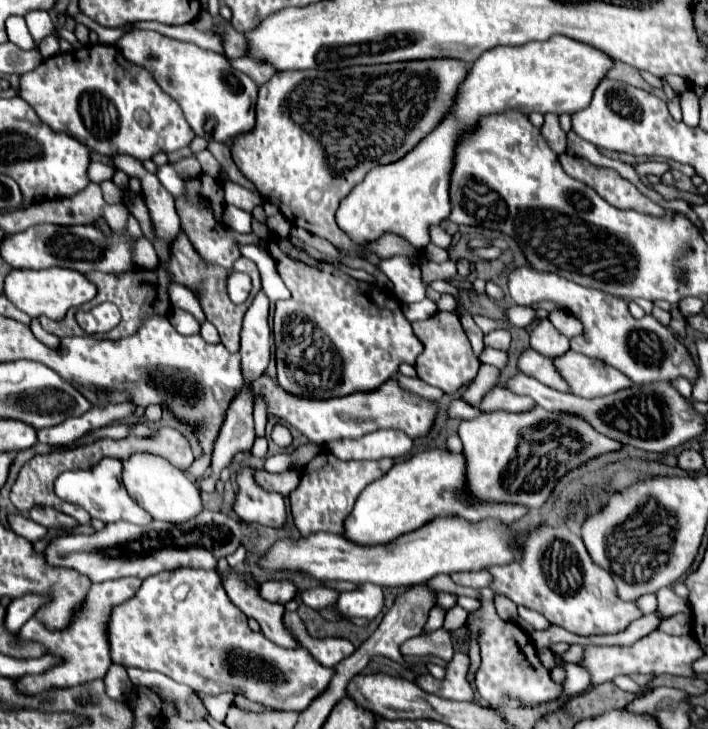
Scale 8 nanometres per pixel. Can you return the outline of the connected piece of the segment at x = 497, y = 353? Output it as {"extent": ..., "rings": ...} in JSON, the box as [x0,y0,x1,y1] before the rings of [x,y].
{"extent":[479,348,507,368],"rings":[[[485,348],[479,354],[479,360],[481,360],[481,364],[491,364],[495,368],[503,368],[507,362],[507,354],[501,350],[495,350],[495,348]]]}

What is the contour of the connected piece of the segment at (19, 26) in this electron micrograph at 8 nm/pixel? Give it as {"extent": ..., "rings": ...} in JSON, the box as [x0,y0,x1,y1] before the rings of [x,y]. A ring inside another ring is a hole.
{"extent":[7,16,37,50],"rings":[[[11,16],[11,18],[7,20],[7,34],[9,34],[9,42],[13,42],[15,46],[19,46],[19,48],[23,48],[23,50],[37,48],[33,36],[31,36],[29,30],[27,30],[25,18],[21,18],[21,16]]]}

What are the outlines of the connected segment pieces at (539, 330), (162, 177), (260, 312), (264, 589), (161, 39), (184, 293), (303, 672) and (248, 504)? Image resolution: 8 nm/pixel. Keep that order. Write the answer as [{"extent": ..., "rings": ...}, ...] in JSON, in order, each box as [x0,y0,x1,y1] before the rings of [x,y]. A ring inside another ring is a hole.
[{"extent":[531,318,569,358],"rings":[[[543,318],[531,332],[531,348],[547,358],[551,358],[549,354],[561,356],[569,350],[569,340],[557,332],[557,328],[553,328],[549,318]]]},{"extent":[157,164,185,196],"rings":[[[165,164],[160,166],[157,177],[165,189],[173,196],[183,196],[185,194],[184,181],[176,173],[172,165]]]},{"extent":[241,290,271,382],"rings":[[[261,290],[249,310],[245,312],[243,318],[243,328],[241,328],[241,364],[243,364],[243,374],[247,376],[249,382],[259,378],[265,370],[271,358],[271,329],[268,322],[269,300],[265,292]]]},{"extent":[259,580,297,604],"rings":[[[269,580],[269,582],[263,582],[261,588],[259,588],[261,596],[269,602],[281,602],[281,604],[287,604],[289,600],[295,598],[297,594],[297,586],[293,580]]]},{"extent":[116,30,259,144],"rings":[[[145,30],[125,33],[116,46],[127,60],[147,68],[165,94],[177,100],[185,120],[197,136],[227,144],[233,136],[249,132],[255,126],[255,102],[259,88],[245,72],[231,68],[221,54]]]},{"extent":[169,282,205,322],"rings":[[[171,282],[169,284],[169,302],[173,308],[181,308],[181,310],[187,310],[191,312],[199,322],[205,322],[205,314],[201,310],[201,304],[199,300],[193,296],[193,292],[177,282]]]},{"extent":[107,568,333,710],"rings":[[[179,568],[173,572],[149,576],[143,580],[139,592],[131,600],[113,608],[107,634],[111,658],[115,664],[123,664],[125,668],[135,666],[143,670],[163,672],[165,676],[209,696],[223,692],[243,694],[249,700],[259,702],[271,710],[305,710],[307,704],[315,700],[319,692],[325,690],[325,686],[329,686],[329,678],[333,676],[333,670],[321,666],[305,648],[287,650],[273,644],[271,640],[265,640],[261,632],[251,632],[247,626],[247,616],[227,598],[217,572]],[[235,660],[240,660],[237,665],[240,675],[231,670]]]},{"extent":[233,466,285,528],"rings":[[[243,466],[237,472],[237,496],[233,512],[239,520],[255,522],[263,526],[281,528],[285,524],[285,500],[279,492],[269,492],[255,482],[255,468]]]}]

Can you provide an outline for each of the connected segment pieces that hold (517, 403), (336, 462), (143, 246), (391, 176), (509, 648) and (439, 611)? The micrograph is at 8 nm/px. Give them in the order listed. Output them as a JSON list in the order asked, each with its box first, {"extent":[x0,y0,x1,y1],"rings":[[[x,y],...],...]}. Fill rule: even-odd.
[{"extent":[477,386,535,412],"rings":[[[495,386],[493,390],[489,390],[483,400],[477,404],[477,408],[481,412],[495,412],[495,410],[507,410],[507,412],[525,412],[531,410],[535,404],[529,396],[517,396],[513,392],[509,392],[503,386]]]},{"extent":[289,450,395,536],"rings":[[[321,450],[301,472],[299,486],[289,494],[293,522],[301,536],[311,536],[313,532],[335,532],[343,534],[345,518],[351,514],[353,504],[361,490],[387,474],[395,460],[383,458],[375,462],[343,462],[329,450]]]},{"extent":[133,238,159,270],"rings":[[[147,238],[137,244],[137,248],[133,250],[133,256],[135,256],[135,262],[137,262],[141,268],[145,268],[145,270],[153,270],[153,268],[157,268],[157,264],[159,264],[157,254],[155,254],[155,250],[153,250],[153,246],[149,244]]]},{"extent":[335,36,613,254],"rings":[[[553,36],[553,40],[547,42],[533,42],[513,48],[497,46],[485,52],[461,82],[459,96],[449,118],[443,120],[429,136],[425,136],[425,140],[421,140],[413,152],[403,156],[403,160],[373,168],[365,180],[357,184],[341,202],[335,214],[339,228],[359,246],[377,242],[377,238],[381,238],[385,232],[393,232],[423,254],[425,246],[431,242],[429,228],[441,224],[451,212],[449,174],[461,132],[473,128],[479,118],[503,112],[507,108],[517,108],[523,114],[579,112],[591,102],[597,84],[611,68],[613,58],[609,58],[609,54],[565,36]]]},{"extent":[469,588,561,708],"rings":[[[481,588],[481,604],[483,608],[469,614],[469,630],[471,634],[479,636],[481,646],[481,666],[475,674],[477,692],[483,700],[487,700],[491,706],[499,706],[501,698],[507,694],[511,698],[519,698],[525,702],[527,708],[541,706],[545,702],[559,700],[561,696],[561,684],[555,684],[549,676],[549,672],[543,668],[543,664],[537,658],[537,652],[533,648],[533,642],[527,638],[527,642],[521,640],[521,648],[515,642],[515,626],[511,622],[503,622],[493,606],[493,592],[489,588]]]},{"extent":[424,605,446,633],"rings":[[[435,605],[429,612],[427,623],[425,624],[424,633],[430,633],[443,627],[446,610],[439,605]]]}]

